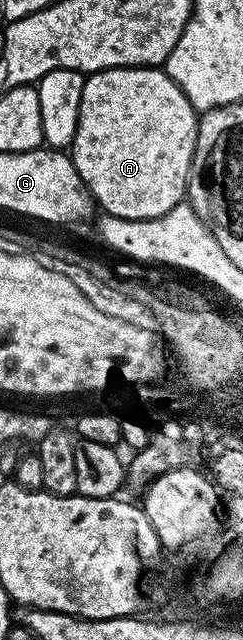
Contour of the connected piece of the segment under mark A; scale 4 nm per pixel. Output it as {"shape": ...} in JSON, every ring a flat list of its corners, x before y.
{"shape":[[140,67,137,69,103,69,100,73,92,73,84,80,81,91,81,111,77,115,77,131,69,150,71,162,75,164,75,170,81,175,83,184,91,191,94,204,103,208,104,214,129,219,130,221,144,221,154,217,164,217,173,207,177,207,186,198,187,180,193,163,193,151,199,134,199,117,197,111,185,99,181,87,173,83,173,79,167,77,166,72,159,67]]}

